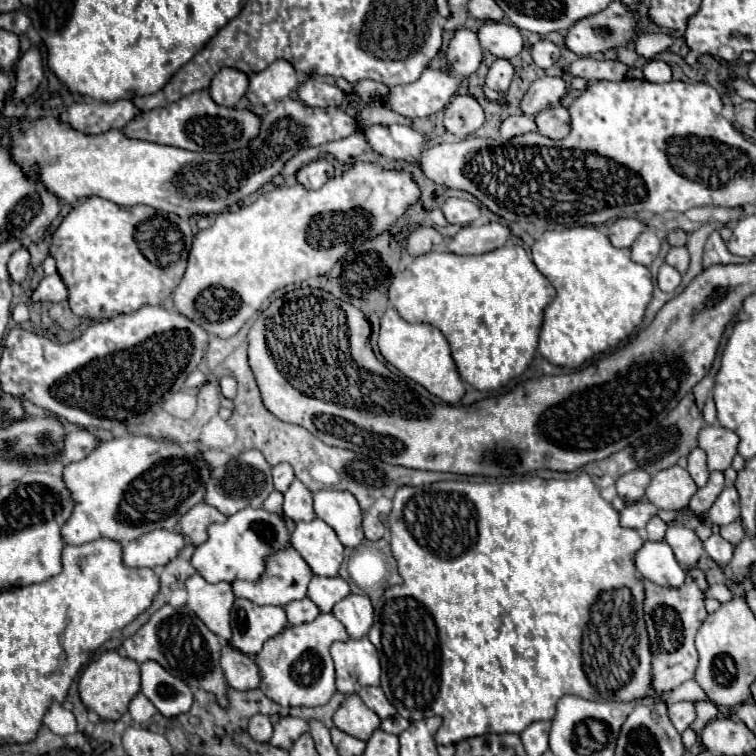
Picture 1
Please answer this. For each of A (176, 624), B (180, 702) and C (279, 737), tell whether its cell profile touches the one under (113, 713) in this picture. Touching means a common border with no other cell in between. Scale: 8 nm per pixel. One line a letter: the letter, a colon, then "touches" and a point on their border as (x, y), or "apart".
A: touches (131, 658)
B: touches (140, 677)
C: apart

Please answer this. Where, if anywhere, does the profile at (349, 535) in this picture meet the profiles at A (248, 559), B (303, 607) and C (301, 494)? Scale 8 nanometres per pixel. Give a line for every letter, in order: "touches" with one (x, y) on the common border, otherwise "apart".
A: apart
B: apart
C: touches (313, 506)

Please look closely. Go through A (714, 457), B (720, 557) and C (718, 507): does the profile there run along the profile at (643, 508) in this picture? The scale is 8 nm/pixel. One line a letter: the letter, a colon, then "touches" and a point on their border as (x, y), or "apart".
A: apart
B: apart
C: apart

